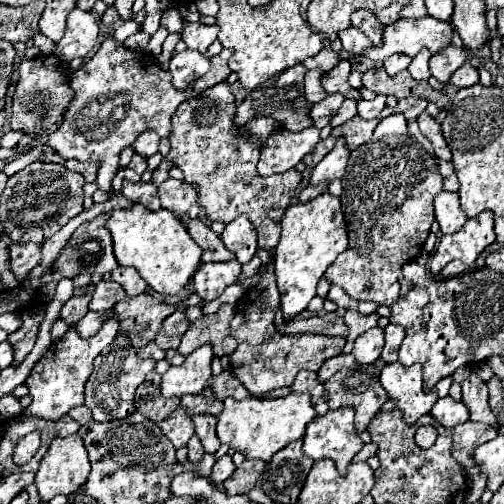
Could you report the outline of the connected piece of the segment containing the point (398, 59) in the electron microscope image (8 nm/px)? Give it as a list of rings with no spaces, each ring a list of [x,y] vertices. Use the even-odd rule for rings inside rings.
[[[391,55],[391,57],[387,57],[387,59],[383,61],[385,71],[387,71],[389,75],[397,75],[399,71],[407,69],[409,63],[411,63],[411,57],[407,57],[407,55]]]

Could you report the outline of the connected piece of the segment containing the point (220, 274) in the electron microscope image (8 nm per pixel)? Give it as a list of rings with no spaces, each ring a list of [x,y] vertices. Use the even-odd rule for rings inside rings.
[[[225,261],[225,263],[205,263],[195,273],[195,289],[197,295],[207,303],[217,299],[225,287],[233,285],[241,273],[239,261]]]

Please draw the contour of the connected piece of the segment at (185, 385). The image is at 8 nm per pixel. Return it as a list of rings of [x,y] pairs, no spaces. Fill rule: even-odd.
[[[201,345],[191,355],[185,357],[185,363],[179,367],[171,367],[163,375],[161,393],[163,397],[181,397],[185,393],[201,393],[211,377],[211,361],[213,361],[211,345]]]

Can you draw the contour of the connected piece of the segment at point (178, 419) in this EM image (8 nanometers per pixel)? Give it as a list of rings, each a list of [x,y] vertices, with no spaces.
[[[179,407],[175,409],[165,421],[159,423],[161,431],[165,433],[165,437],[179,449],[183,445],[187,445],[187,441],[191,439],[191,435],[195,433],[195,427],[193,427],[193,421],[191,417]]]

